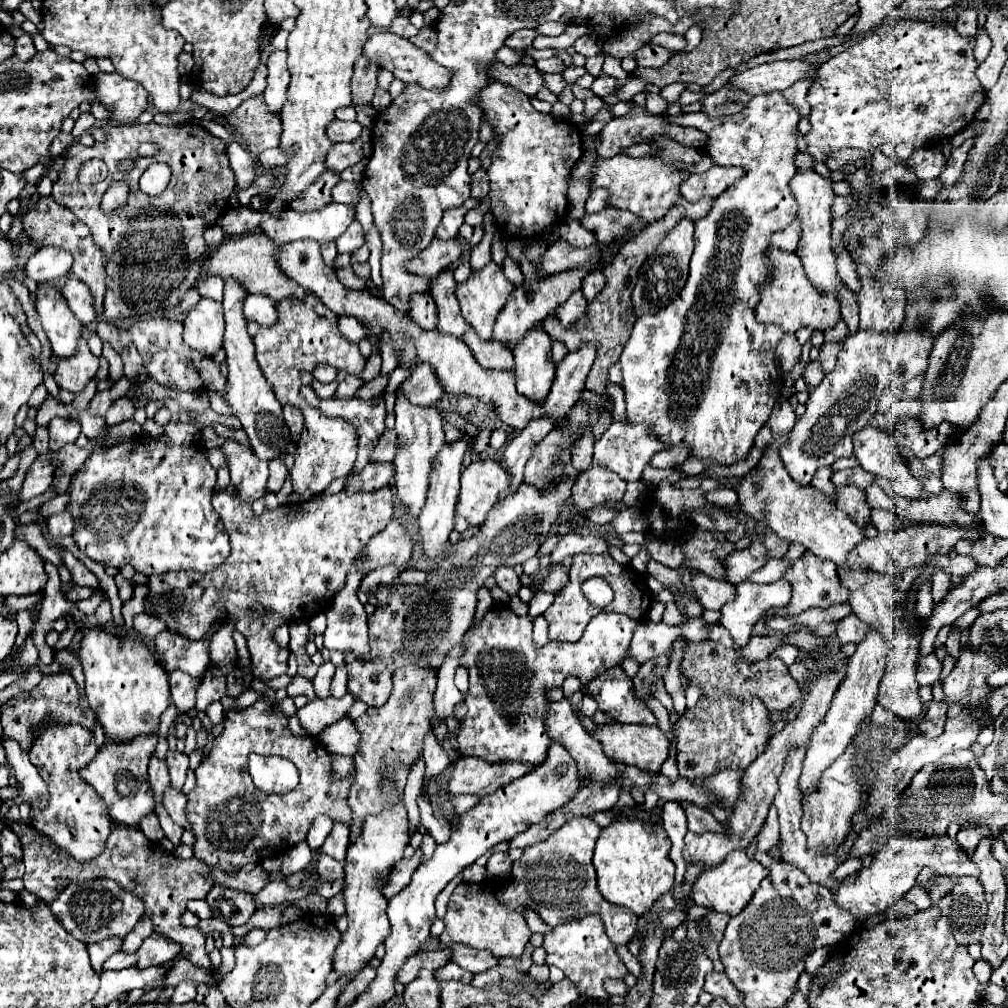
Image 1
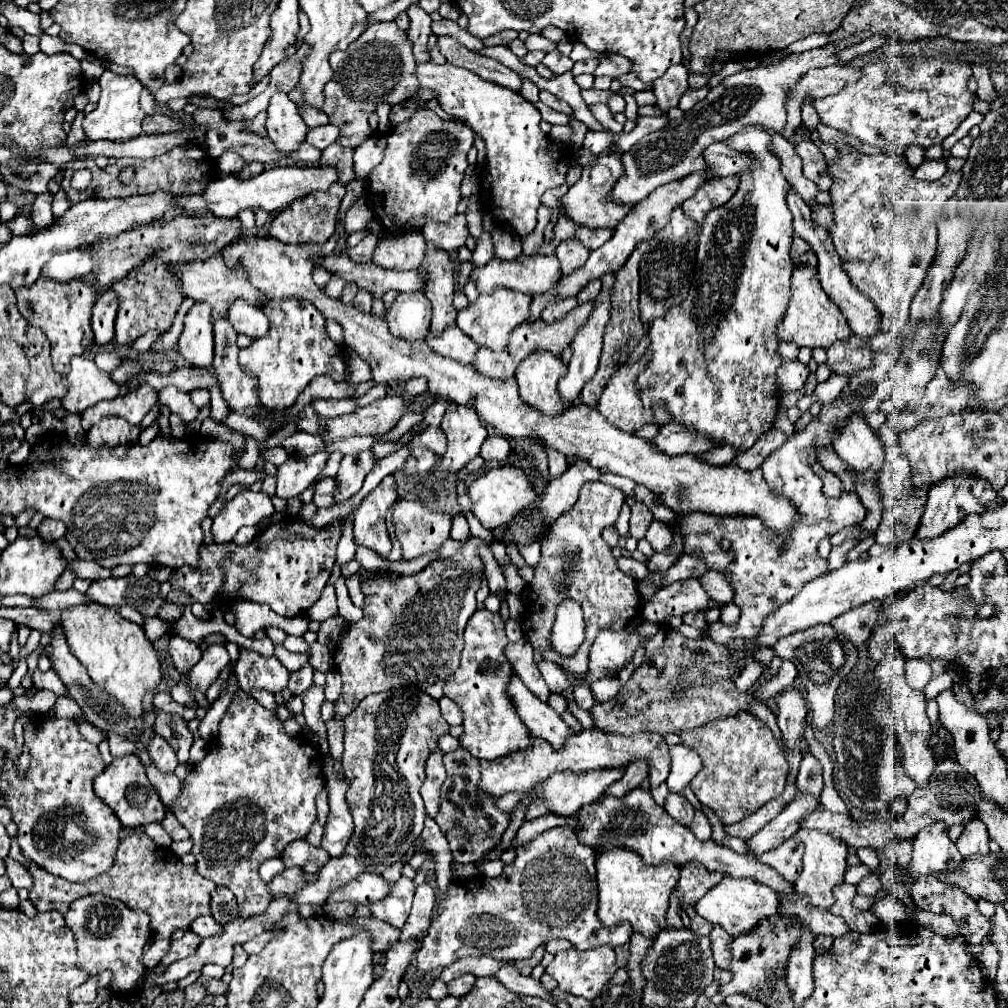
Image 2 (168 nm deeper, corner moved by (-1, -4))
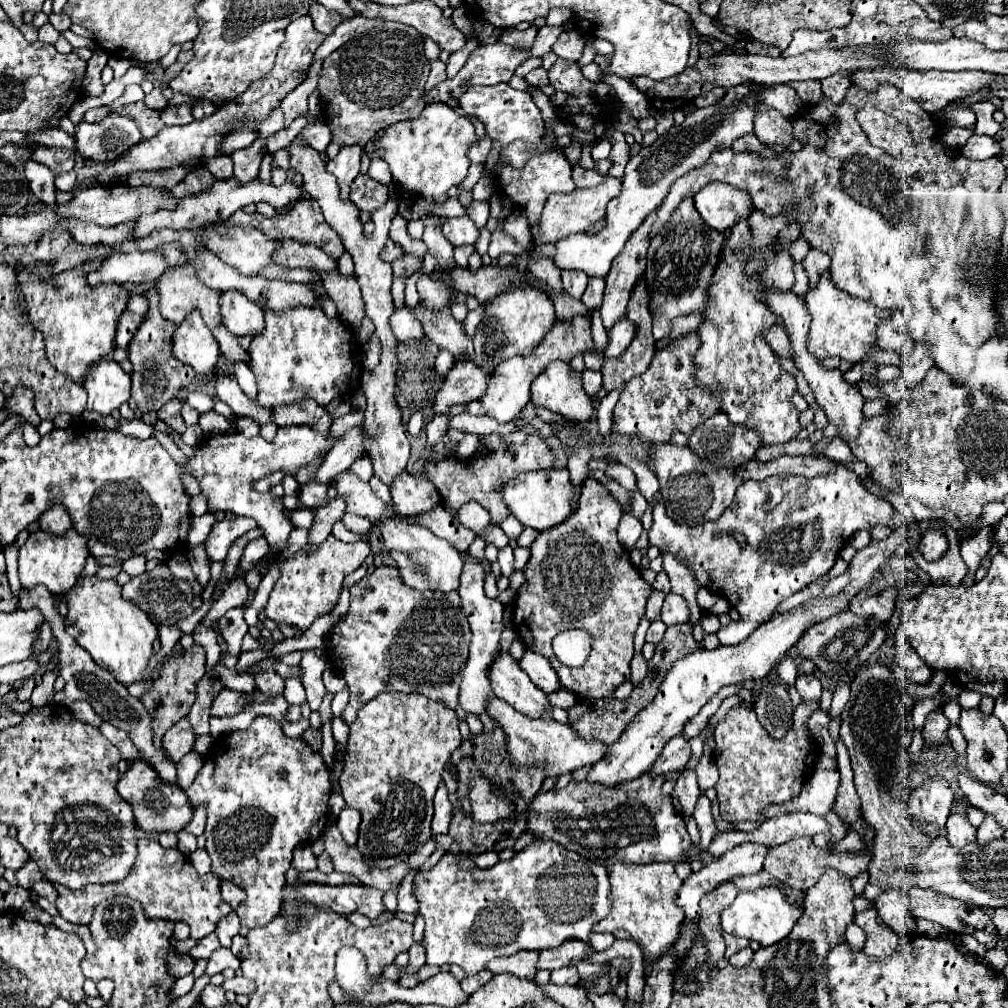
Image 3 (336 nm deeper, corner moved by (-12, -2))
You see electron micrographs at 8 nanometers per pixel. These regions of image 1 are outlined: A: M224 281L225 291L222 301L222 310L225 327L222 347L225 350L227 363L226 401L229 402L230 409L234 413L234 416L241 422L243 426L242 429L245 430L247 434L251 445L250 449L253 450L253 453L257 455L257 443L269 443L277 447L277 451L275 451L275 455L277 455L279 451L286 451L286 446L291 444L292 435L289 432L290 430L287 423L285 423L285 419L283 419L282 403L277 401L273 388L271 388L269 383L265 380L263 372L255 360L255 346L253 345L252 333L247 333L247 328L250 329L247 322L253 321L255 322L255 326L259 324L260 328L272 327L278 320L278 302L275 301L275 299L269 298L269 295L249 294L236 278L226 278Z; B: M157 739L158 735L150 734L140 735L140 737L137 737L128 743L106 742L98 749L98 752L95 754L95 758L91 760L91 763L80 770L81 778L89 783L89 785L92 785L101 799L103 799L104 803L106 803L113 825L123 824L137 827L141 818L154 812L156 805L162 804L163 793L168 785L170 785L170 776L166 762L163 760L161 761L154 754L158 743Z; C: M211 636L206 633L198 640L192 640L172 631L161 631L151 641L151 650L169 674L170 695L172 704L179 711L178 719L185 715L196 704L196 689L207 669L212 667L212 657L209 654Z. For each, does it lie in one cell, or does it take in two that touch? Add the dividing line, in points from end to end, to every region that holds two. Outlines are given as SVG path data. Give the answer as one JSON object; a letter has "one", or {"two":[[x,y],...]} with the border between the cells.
{"A":{"two":[[250,294],[244,299],[242,305],[242,312],[248,320]]},"B":{"two":[[154,754],[148,762],[147,777],[152,790],[153,800],[157,804]]},"C":{"two":[[169,674],[180,670],[200,678]]}}

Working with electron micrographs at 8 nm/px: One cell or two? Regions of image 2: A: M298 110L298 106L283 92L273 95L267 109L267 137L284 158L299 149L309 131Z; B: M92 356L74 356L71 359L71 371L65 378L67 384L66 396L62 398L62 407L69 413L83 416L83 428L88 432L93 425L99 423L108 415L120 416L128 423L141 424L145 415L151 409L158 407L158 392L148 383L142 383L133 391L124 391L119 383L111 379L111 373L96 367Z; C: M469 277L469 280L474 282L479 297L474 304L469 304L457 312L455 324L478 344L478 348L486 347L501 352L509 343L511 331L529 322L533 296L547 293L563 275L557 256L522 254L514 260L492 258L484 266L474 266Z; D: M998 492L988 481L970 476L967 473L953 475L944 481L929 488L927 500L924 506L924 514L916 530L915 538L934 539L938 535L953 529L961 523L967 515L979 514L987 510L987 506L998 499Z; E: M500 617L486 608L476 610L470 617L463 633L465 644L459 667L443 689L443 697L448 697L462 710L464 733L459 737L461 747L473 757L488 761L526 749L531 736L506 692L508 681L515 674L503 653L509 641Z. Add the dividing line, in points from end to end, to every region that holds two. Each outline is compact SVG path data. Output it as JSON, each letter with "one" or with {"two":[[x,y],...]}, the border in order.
{"A":"one","B":{"two":[[122,392],[116,398],[102,400],[90,406],[82,414]]},"C":{"two":[[479,294],[489,294],[498,287],[504,287],[533,295]]},"D":"one","E":"one"}

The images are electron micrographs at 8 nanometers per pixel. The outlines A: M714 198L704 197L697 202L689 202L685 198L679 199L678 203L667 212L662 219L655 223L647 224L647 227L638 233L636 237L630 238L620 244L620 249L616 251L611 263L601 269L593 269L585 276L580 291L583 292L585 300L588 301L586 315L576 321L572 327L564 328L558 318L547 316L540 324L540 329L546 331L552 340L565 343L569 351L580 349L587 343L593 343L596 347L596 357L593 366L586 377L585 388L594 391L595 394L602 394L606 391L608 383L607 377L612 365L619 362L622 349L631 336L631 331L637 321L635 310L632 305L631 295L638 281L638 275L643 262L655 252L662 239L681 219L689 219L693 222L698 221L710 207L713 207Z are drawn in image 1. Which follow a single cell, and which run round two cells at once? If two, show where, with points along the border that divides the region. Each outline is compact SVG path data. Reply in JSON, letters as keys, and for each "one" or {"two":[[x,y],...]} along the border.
{"A":{"two":[[603,270],[604,285],[588,302]]}}

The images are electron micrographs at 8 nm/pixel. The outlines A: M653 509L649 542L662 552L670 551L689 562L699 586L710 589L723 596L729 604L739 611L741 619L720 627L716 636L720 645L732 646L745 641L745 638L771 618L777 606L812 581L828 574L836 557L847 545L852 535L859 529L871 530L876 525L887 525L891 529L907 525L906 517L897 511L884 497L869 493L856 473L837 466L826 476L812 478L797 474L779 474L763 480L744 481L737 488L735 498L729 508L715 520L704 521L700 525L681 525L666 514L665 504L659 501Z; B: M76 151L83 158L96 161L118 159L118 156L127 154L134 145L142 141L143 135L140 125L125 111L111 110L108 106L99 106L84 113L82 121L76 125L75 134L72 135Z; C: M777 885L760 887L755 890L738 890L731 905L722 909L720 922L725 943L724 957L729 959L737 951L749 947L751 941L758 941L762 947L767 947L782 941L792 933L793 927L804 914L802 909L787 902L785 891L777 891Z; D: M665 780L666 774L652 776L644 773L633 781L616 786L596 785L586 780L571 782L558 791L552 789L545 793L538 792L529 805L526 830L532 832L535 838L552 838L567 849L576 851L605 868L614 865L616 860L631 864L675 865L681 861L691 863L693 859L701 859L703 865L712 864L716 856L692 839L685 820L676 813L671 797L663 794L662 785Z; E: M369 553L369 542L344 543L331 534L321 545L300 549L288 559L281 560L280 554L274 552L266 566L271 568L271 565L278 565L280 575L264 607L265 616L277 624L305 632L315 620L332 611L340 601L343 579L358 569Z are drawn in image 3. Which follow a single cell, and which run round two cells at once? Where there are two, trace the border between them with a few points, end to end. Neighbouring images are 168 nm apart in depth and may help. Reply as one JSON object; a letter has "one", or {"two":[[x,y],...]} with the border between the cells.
{"A":"one","B":{"two":[[111,111],[100,120],[94,122],[82,121]]},"C":{"two":[[724,932],[731,932],[751,940]]},"D":"one","E":"one"}

